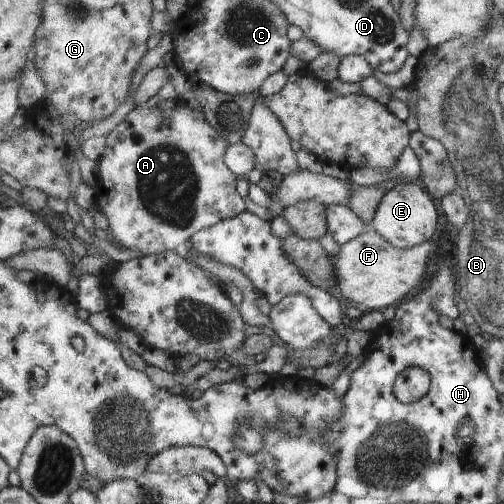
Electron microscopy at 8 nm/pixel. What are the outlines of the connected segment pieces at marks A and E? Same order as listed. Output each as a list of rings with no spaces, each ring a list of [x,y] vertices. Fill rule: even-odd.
[[[179,103],[172,109],[158,109],[148,104],[143,104],[135,107],[129,114],[126,115],[124,121],[119,123],[107,136],[106,146],[99,153],[102,159],[99,159],[99,180],[96,184],[98,210],[104,214],[108,220],[108,228],[112,232],[113,239],[116,244],[123,246],[128,250],[139,251],[142,254],[156,255],[163,254],[167,251],[182,251],[183,244],[193,238],[194,232],[213,226],[216,222],[223,219],[233,218],[241,212],[245,211],[245,202],[243,198],[237,195],[235,191],[236,177],[234,173],[227,168],[225,163],[225,152],[229,146],[223,137],[218,136],[218,132],[214,126],[207,124],[205,117],[199,110],[191,110],[187,108],[187,104]]]
[[[419,182],[402,183],[386,190],[379,200],[369,227],[379,236],[382,236],[391,246],[398,249],[411,248],[422,242],[431,241],[437,224],[437,210],[433,200]]]

